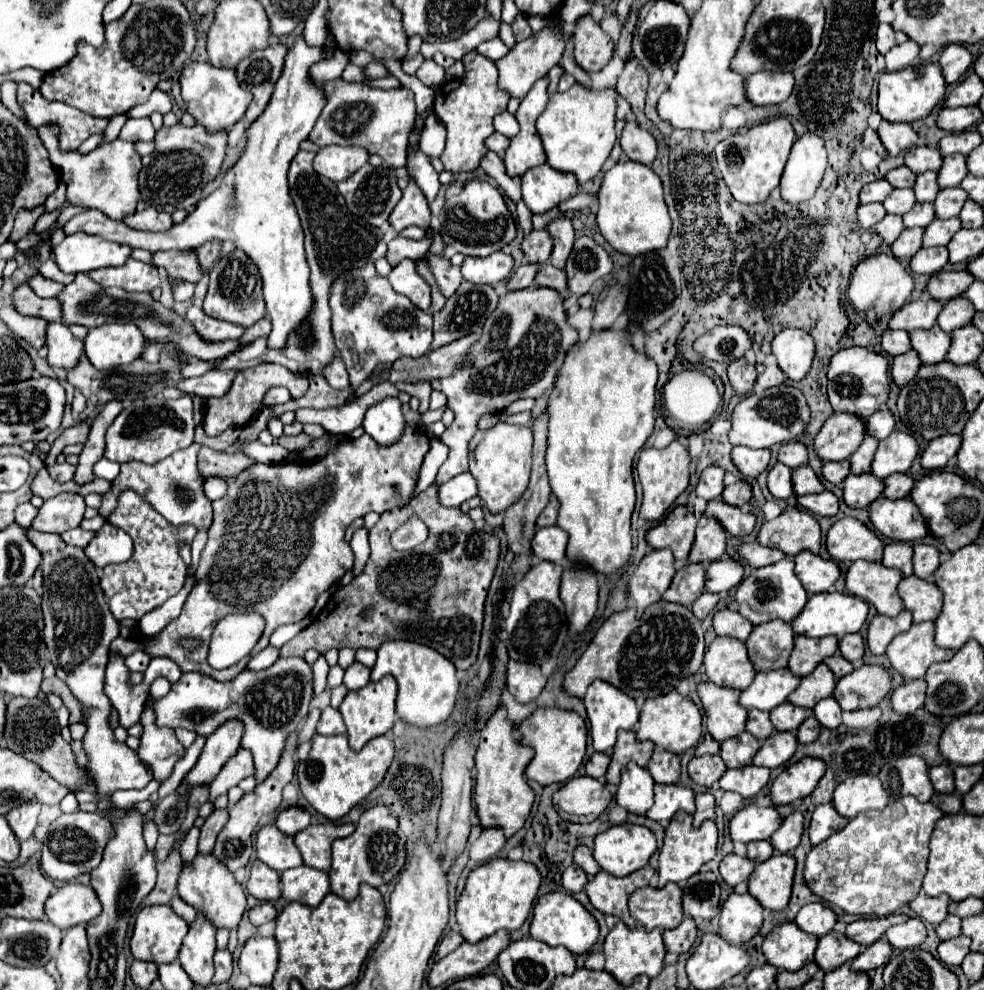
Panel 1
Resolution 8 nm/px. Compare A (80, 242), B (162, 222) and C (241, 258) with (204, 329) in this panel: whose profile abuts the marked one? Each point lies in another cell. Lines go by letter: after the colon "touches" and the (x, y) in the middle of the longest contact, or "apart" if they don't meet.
A: apart
B: apart
C: touches (223, 319)

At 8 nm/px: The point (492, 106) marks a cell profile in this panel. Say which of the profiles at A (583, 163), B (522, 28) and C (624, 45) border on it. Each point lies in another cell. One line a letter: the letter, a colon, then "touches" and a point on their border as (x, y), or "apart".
A: apart
B: apart
C: apart

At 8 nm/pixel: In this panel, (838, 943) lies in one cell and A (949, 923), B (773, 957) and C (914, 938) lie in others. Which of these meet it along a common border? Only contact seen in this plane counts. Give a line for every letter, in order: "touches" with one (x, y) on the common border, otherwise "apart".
A: apart
B: touches (816, 948)
C: apart

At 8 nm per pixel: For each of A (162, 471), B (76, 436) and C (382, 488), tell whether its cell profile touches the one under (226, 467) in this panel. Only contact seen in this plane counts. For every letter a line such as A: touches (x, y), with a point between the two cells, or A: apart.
A: touches (196, 464)
B: apart
C: touches (240, 472)

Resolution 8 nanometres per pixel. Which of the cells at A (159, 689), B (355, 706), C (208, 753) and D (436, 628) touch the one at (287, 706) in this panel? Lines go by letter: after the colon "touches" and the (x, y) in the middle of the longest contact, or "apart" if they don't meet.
A: touches (165, 695)
B: apart
C: touches (229, 719)
D: touches (291, 656)

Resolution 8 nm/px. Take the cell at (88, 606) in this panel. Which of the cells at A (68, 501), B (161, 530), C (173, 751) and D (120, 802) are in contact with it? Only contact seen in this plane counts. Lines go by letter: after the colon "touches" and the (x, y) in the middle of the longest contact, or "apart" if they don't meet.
A: touches (43, 531)
B: touches (105, 597)
C: touches (146, 763)
D: touches (130, 788)

